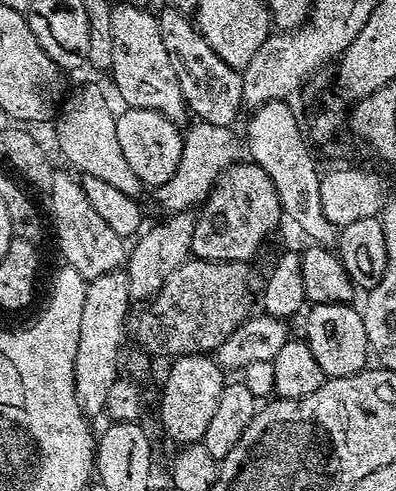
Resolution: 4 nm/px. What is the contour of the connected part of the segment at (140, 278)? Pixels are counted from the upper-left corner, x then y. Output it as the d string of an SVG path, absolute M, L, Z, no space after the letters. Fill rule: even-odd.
M172 213L165 217L164 222L159 222L156 226L148 225L134 239L135 247L128 249L125 254L125 275L127 277L127 296L132 303L143 304L154 298L157 291L163 287L163 281L177 268L182 262L188 261L191 254L191 237L195 227L195 214Z

